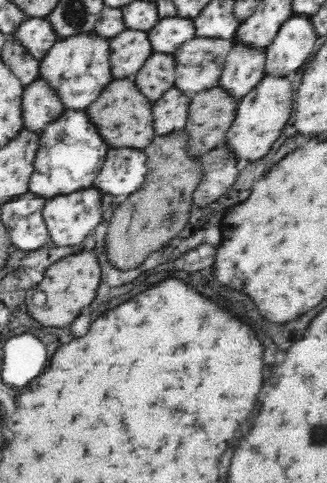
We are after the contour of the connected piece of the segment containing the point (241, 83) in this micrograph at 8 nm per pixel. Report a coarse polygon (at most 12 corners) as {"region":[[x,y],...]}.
{"region":[[233,46],[219,85],[239,101],[266,77],[266,51]]}

